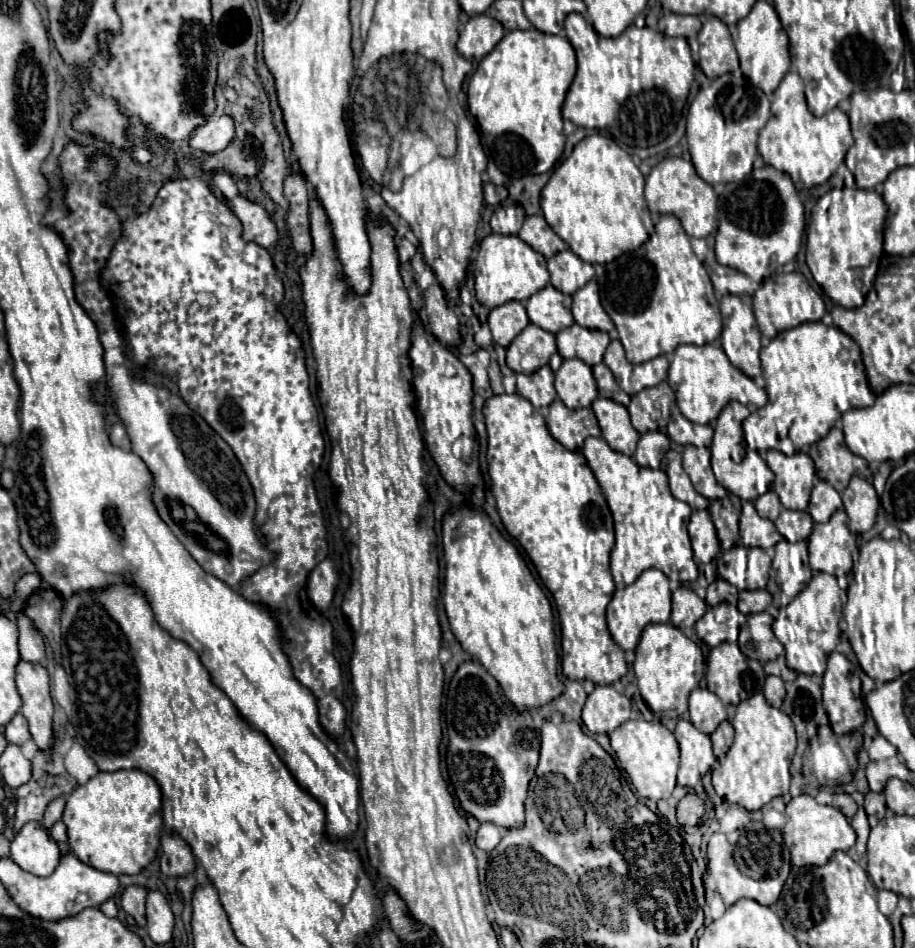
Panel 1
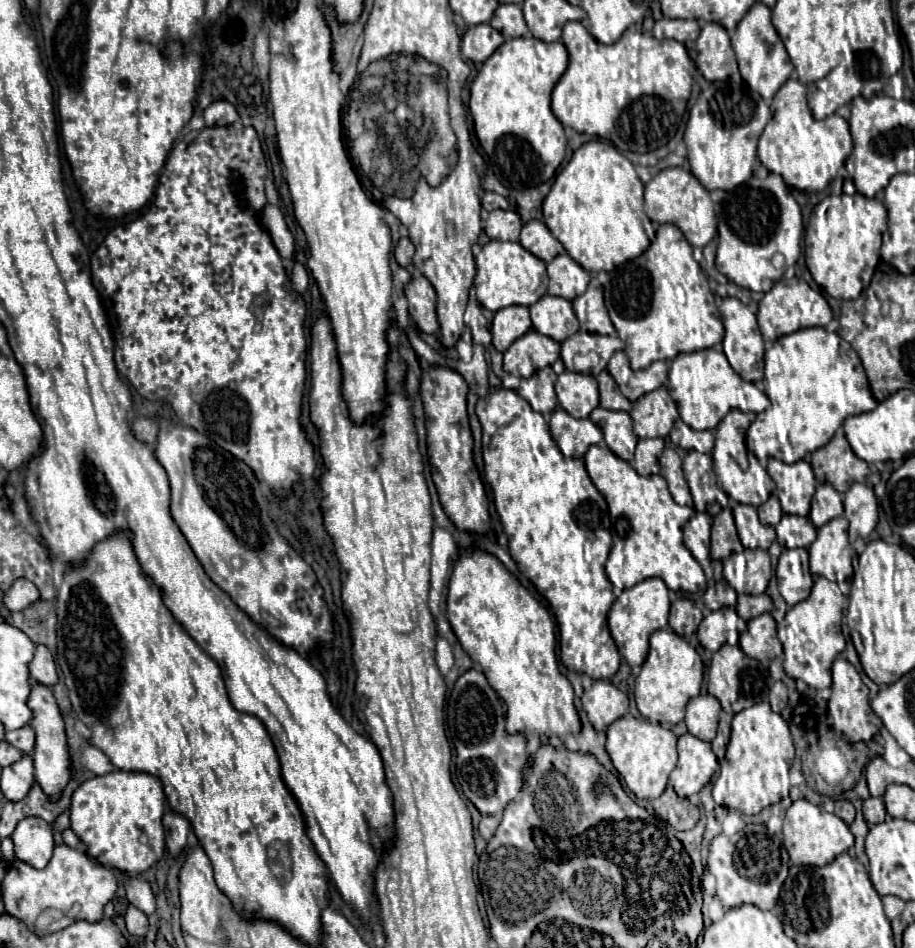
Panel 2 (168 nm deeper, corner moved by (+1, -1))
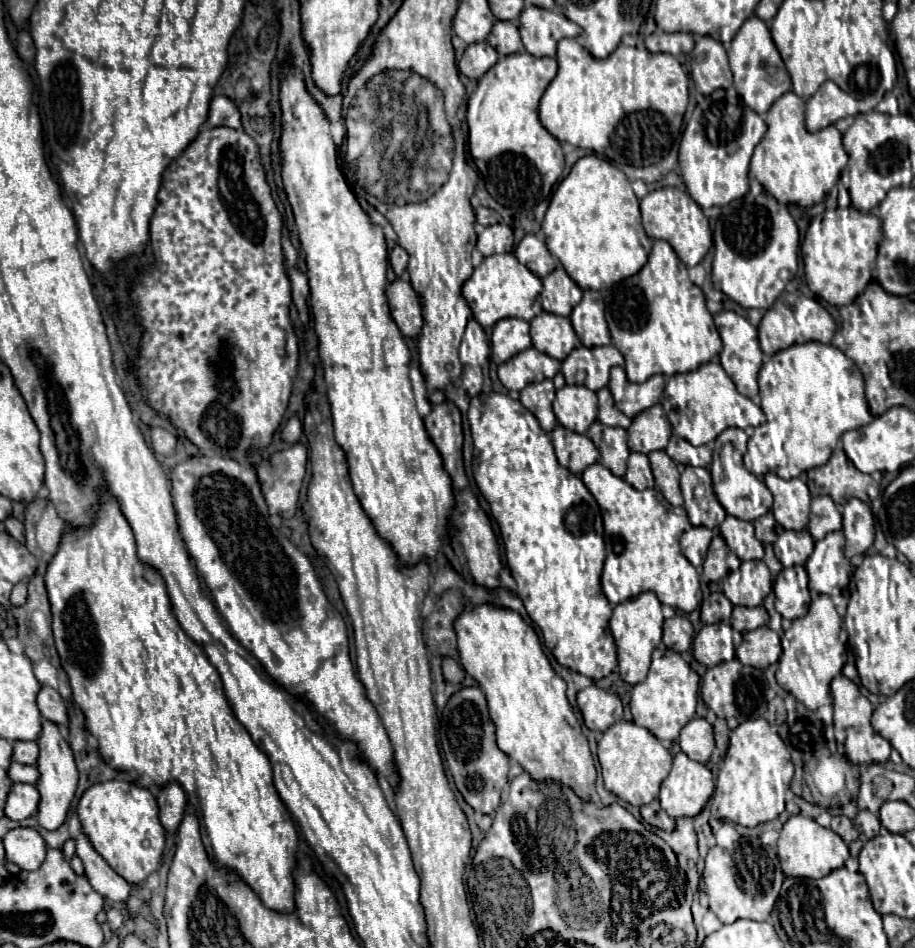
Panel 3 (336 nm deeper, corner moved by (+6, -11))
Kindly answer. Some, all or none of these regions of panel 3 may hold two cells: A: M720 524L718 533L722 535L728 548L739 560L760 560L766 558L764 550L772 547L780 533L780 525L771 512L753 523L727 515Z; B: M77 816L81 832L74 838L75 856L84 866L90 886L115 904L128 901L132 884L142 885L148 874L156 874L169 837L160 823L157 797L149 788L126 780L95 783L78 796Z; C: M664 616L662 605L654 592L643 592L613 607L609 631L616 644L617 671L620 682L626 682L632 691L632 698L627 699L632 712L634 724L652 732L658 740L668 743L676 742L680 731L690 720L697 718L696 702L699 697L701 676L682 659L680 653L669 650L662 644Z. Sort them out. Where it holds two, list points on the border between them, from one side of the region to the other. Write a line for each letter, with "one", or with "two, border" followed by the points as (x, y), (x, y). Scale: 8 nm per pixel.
A: two, border (753, 523), (754, 534), (767, 546)
B: two, border (82, 830), (95, 851), (130, 885)
C: two, border (662, 644), (652, 652), (646, 676), (630, 688)

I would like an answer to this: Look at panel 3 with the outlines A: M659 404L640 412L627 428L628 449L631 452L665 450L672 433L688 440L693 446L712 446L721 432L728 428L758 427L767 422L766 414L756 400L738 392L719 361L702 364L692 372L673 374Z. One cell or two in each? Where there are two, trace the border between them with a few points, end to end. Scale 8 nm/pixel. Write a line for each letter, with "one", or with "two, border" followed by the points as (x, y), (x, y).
A: two, border (659, 403), (667, 418), (673, 432)

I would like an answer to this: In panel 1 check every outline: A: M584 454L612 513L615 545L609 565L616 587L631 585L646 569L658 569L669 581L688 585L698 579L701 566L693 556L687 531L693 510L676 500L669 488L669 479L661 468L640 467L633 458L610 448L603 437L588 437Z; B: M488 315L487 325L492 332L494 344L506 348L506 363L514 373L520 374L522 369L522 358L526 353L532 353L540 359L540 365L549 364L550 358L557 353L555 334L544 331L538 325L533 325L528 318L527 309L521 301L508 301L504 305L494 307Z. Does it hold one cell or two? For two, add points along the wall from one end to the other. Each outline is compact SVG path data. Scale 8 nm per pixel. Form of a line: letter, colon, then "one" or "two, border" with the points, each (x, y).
A: one
B: two, border (530, 321), (507, 345), (507, 348)

